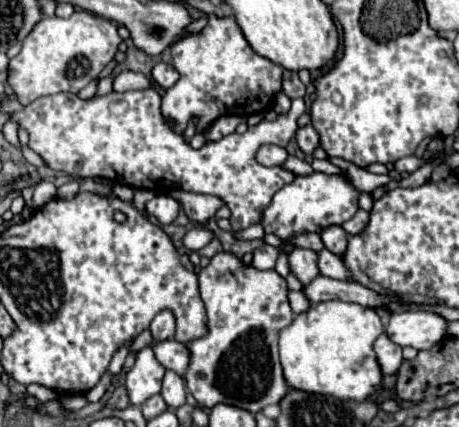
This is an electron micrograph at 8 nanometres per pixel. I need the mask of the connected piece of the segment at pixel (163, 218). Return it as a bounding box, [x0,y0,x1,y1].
[147,195,179,225]

